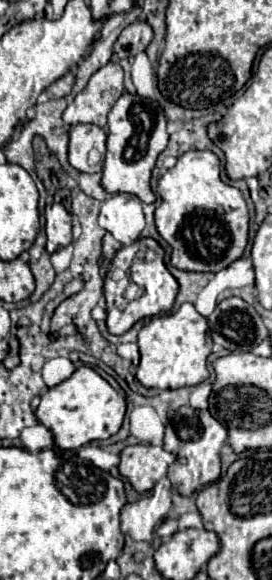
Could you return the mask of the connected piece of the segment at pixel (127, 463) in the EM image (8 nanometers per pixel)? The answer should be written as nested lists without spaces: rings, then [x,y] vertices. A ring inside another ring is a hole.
[[[153,444],[127,446],[121,452],[119,474],[127,478],[139,494],[145,494],[163,476],[167,476],[167,468],[173,462],[175,456],[169,454],[163,446],[153,446]]]

